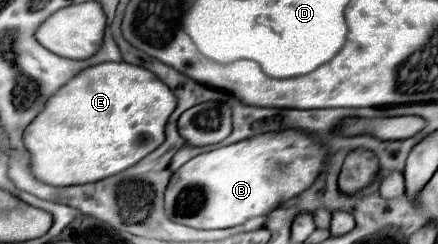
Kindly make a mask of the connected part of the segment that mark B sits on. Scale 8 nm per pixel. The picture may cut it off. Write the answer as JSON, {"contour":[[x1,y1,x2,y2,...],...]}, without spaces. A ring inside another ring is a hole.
{"contour":[[283,130,283,132,269,132,255,138,247,138,243,142,235,142,231,146,215,148,211,152,199,154,187,164,183,164,173,176,165,190,165,214,179,224,191,228,231,228,243,224,249,218,265,216,275,210,287,198,297,196,299,192,307,190,309,184,317,178,323,170,325,150,317,144,311,136,299,130]]}

